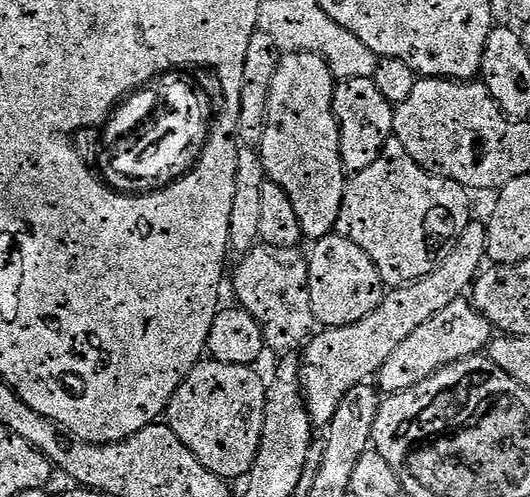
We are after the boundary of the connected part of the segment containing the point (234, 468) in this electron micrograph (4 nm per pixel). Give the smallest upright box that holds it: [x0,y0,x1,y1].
[167,359,265,479]

